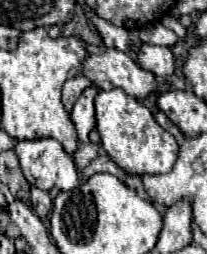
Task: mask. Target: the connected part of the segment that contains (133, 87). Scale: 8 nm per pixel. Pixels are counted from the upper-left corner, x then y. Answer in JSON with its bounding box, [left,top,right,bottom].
[83,48,159,100]

